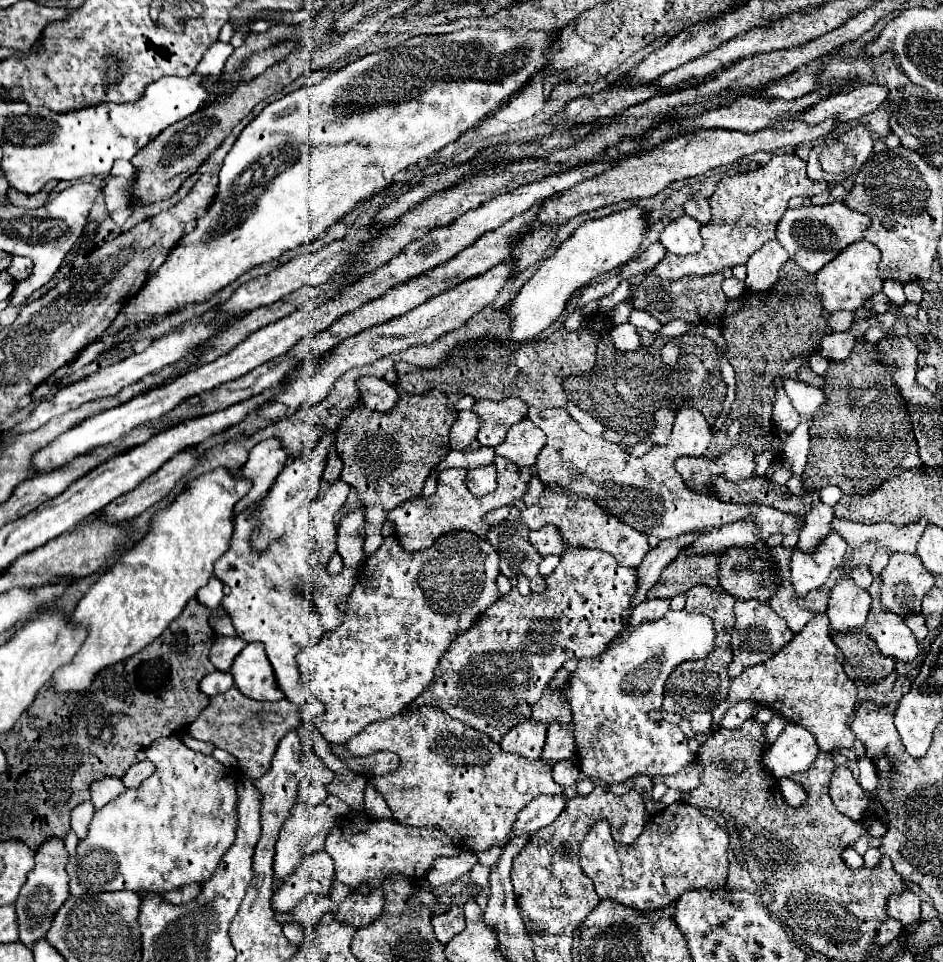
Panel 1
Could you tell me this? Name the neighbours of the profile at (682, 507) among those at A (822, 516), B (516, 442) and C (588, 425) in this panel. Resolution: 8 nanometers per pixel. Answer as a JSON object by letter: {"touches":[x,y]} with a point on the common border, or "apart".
{"A":{"touches":[804,524]},"B":{"touches":[545,438]},"C":{"touches":[593,435]}}

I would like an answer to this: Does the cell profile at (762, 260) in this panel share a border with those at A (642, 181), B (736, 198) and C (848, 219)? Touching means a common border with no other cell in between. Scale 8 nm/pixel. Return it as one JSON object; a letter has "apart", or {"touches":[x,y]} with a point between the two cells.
{"A":"apart","B":{"touches":[758,250]},"C":{"touches":[782,246]}}

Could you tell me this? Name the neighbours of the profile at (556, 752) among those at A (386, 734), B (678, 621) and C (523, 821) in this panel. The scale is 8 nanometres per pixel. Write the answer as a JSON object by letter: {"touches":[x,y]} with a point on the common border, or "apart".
{"A":{"touches":[546,760]},"B":{"touches":[575,739]},"C":"apart"}

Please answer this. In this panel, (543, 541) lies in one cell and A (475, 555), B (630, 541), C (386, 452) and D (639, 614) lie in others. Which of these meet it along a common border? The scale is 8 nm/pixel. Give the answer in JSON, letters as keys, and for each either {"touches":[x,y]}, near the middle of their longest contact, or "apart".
{"A":"apart","B":{"touches":[558,531]},"C":"apart","D":"apart"}

